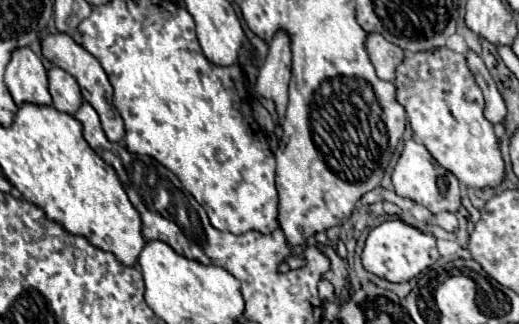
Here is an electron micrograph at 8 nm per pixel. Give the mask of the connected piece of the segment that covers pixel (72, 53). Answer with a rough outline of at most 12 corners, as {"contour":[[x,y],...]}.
{"contour":[[69,34],[41,38],[45,58],[81,86],[107,138],[121,142],[125,124],[99,60]]}

